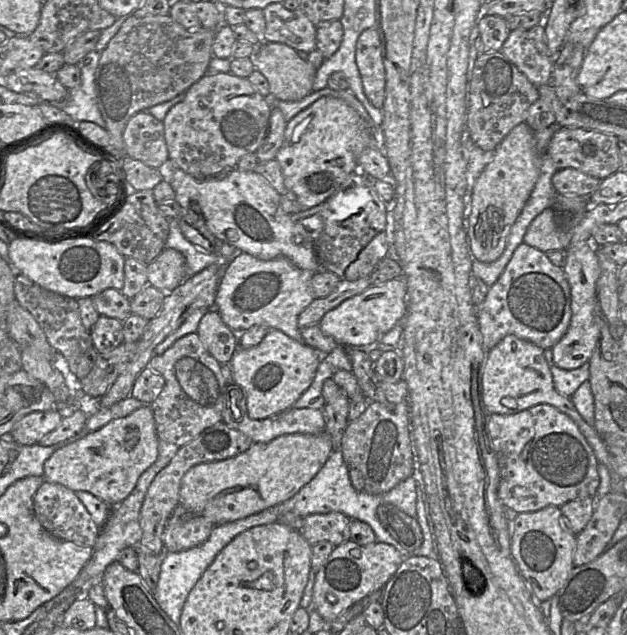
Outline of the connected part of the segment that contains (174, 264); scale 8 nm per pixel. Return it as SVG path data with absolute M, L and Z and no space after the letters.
M165 248L147 265L148 284L164 295L170 294L189 277L186 275L186 258L178 250Z

